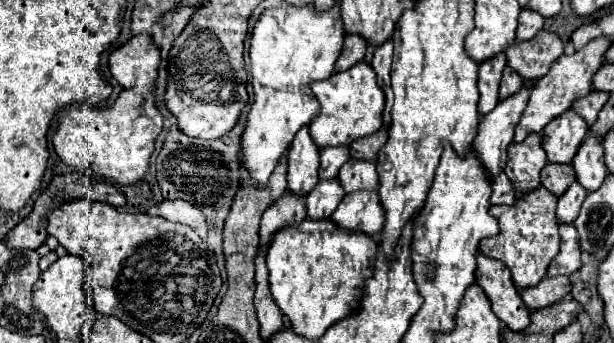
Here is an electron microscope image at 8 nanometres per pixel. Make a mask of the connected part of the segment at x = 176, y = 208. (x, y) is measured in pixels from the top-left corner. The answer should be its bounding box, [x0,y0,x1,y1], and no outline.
[156,199,208,239]

